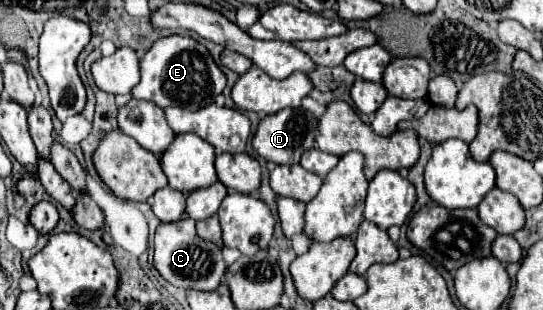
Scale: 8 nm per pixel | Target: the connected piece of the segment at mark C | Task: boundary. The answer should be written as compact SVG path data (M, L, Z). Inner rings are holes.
M182 218L178 222L160 224L154 236L154 268L162 274L162 278L180 288L194 290L216 290L226 272L226 264L222 260L222 248L212 242L198 238L194 230L194 220Z

